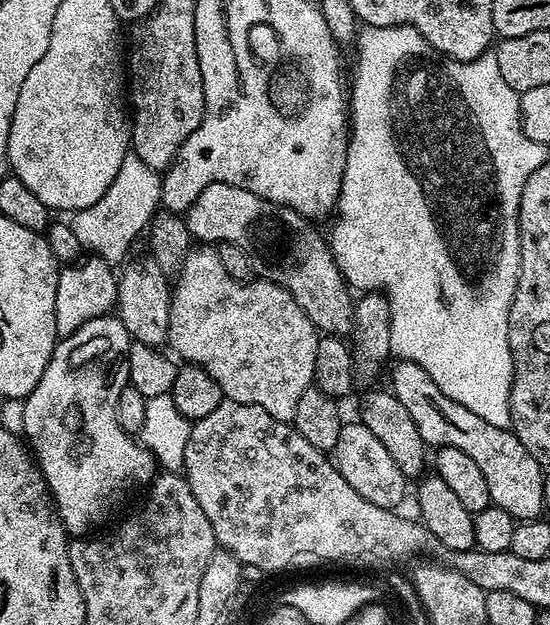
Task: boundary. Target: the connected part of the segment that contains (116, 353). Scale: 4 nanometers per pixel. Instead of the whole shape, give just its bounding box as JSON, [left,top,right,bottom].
[22,314,158,537]

